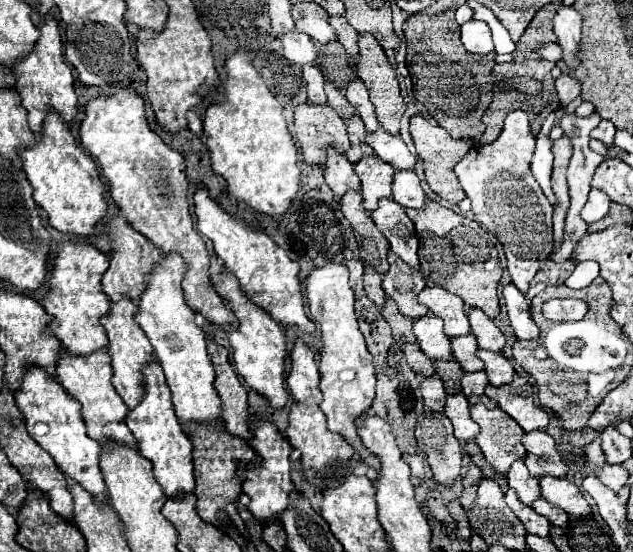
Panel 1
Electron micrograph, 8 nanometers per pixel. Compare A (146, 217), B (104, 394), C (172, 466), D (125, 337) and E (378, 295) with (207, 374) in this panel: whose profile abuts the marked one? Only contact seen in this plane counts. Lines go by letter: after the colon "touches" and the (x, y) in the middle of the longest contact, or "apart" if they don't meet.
A: touches (182, 277)
B: apart
C: touches (168, 388)
D: touches (142, 330)
E: apart

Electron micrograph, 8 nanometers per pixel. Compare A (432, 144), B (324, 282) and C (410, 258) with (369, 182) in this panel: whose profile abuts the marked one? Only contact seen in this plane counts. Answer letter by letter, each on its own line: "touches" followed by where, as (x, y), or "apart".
A: apart
B: apart
C: touches (378, 203)

